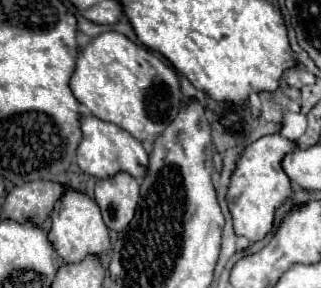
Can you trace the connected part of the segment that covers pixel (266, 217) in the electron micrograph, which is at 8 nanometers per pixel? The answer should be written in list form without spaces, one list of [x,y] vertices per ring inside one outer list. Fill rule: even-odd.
[[[275,133],[261,137],[241,153],[237,169],[231,175],[231,185],[227,193],[229,211],[233,215],[237,235],[245,235],[249,241],[259,241],[273,229],[275,209],[285,201],[289,201],[293,195],[293,185],[289,177],[285,177],[285,171],[281,169],[281,157],[285,157],[285,153],[291,153],[293,149],[297,149],[295,141]]]

